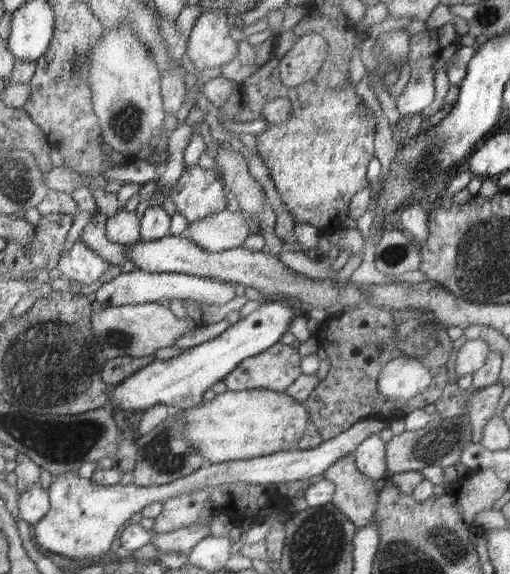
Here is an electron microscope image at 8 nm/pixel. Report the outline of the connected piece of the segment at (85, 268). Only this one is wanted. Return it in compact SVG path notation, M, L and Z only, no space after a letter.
M78 239L66 253L60 254L56 267L64 278L90 285L110 270L110 263Z

